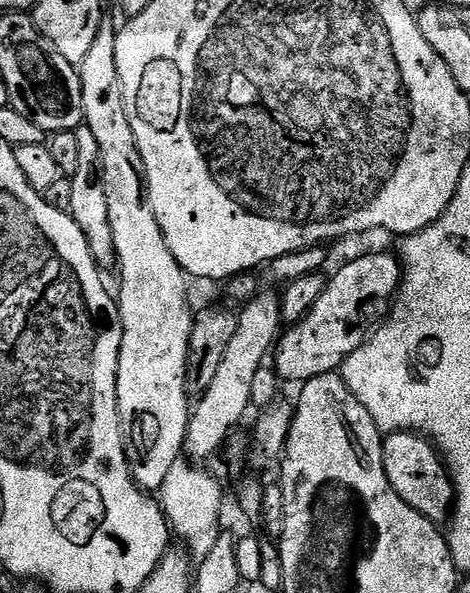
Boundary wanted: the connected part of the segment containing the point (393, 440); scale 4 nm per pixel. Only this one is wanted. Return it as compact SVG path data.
M395 431L387 434L382 441L384 469L388 473L388 481L392 489L416 513L428 517L433 523L445 524L451 518L454 500L454 481L446 464L438 453L438 448L425 435L415 435L412 431Z

